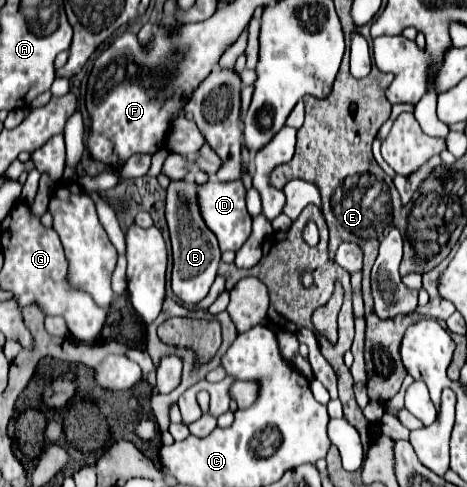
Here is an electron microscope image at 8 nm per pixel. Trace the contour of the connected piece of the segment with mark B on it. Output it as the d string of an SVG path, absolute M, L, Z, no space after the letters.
M172 181L168 187L166 197L166 221L170 229L172 241L172 255L174 255L174 269L172 269L172 291L184 303L200 303L210 285L216 279L218 265L220 265L220 247L216 235L208 231L200 207L198 207L198 185L192 181Z

